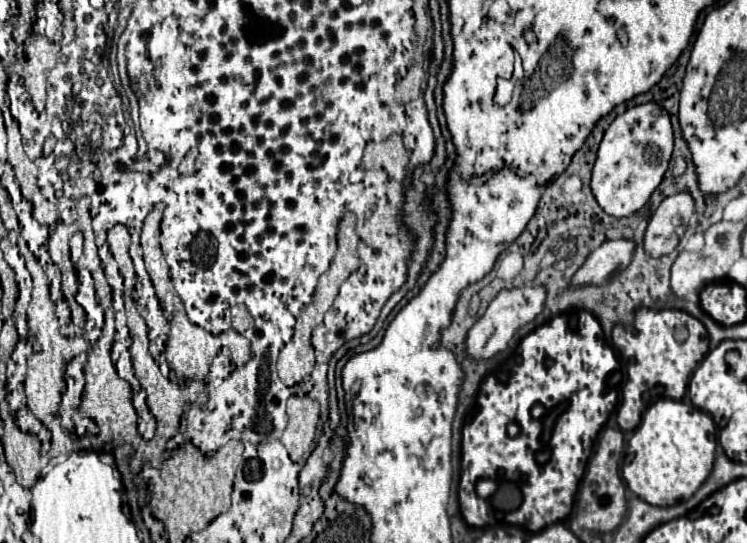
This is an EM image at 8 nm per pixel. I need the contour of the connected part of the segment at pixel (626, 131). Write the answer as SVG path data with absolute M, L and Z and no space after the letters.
M650 101L626 109L606 129L592 169L592 193L598 205L612 217L628 217L636 213L650 199L652 191L660 185L670 157L674 137L668 111Z

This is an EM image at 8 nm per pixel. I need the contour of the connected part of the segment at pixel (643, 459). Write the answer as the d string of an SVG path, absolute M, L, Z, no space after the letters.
M658 399L648 405L640 425L626 443L622 477L626 487L650 505L674 505L686 501L708 477L714 463L716 425L708 413L690 407L688 401Z

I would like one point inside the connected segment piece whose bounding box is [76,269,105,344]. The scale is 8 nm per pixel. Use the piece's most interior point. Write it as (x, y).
(85, 296)

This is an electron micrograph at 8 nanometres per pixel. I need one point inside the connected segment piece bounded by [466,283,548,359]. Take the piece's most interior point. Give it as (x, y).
(512, 308)

